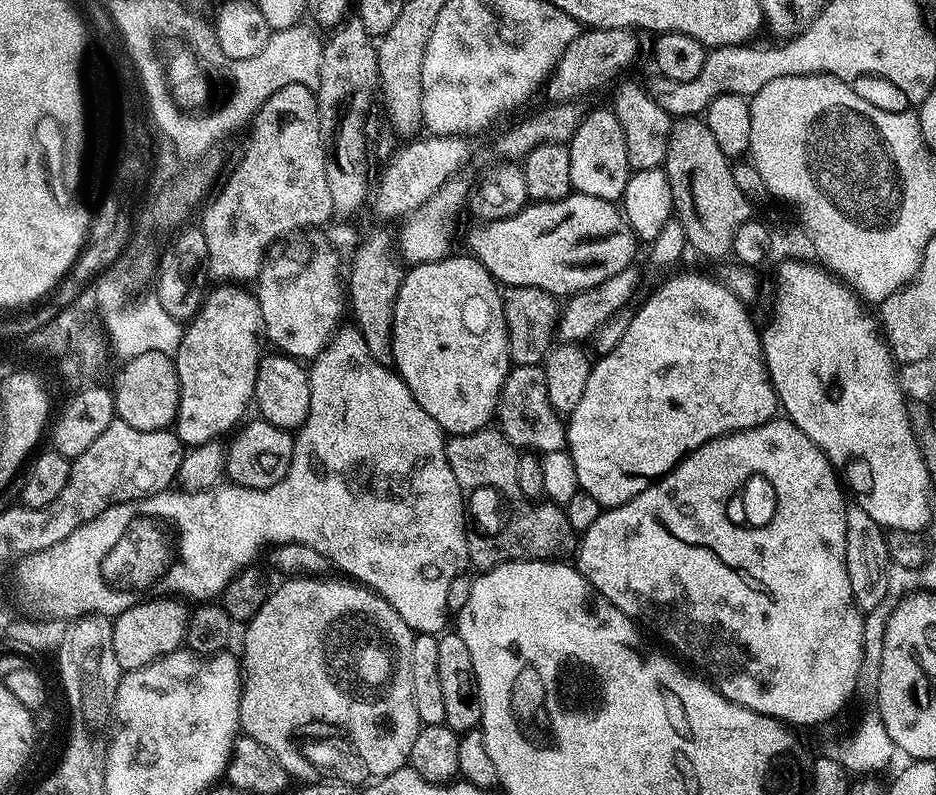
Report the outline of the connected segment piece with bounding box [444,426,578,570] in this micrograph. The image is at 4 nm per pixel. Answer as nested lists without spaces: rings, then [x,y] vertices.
[[[489,426],[465,436],[452,436],[444,449],[450,470],[454,470],[454,478],[458,478],[458,486],[466,494],[466,520],[470,525],[468,558],[473,569],[487,570],[511,560],[560,560],[573,555],[578,544],[578,533],[570,526],[563,507],[543,502],[535,508],[532,505],[535,503],[522,494],[516,485],[518,450],[499,430]]]

